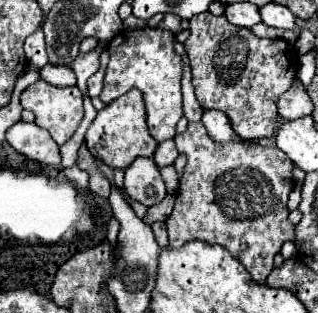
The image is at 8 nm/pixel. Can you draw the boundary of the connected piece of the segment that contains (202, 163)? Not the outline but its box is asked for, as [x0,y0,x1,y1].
[166,122,294,282]

